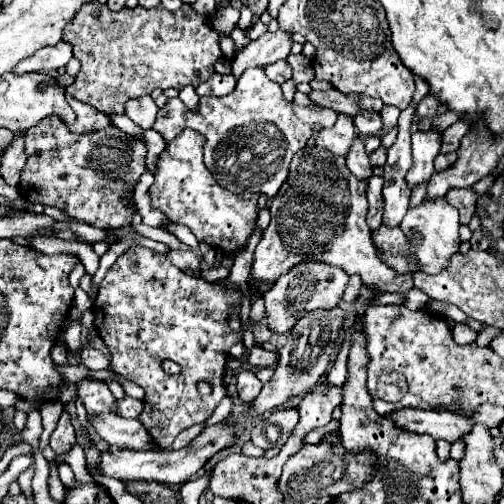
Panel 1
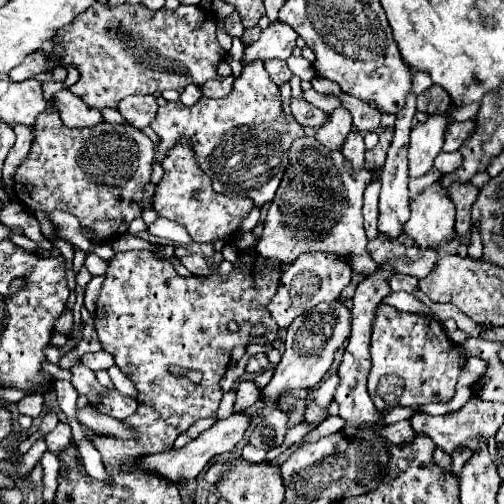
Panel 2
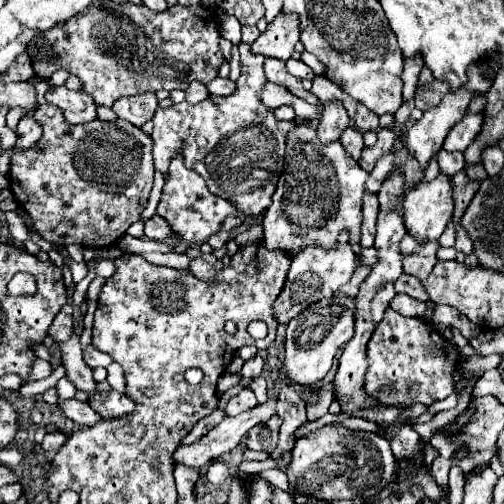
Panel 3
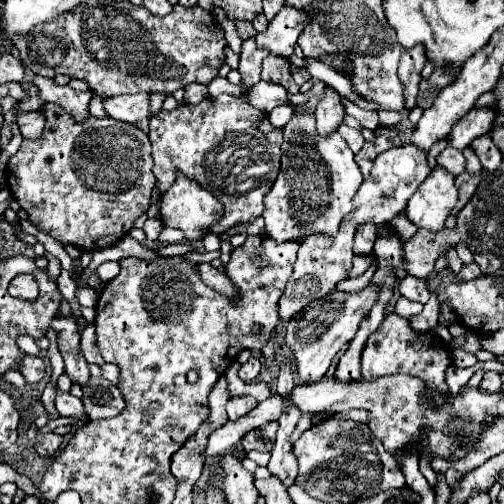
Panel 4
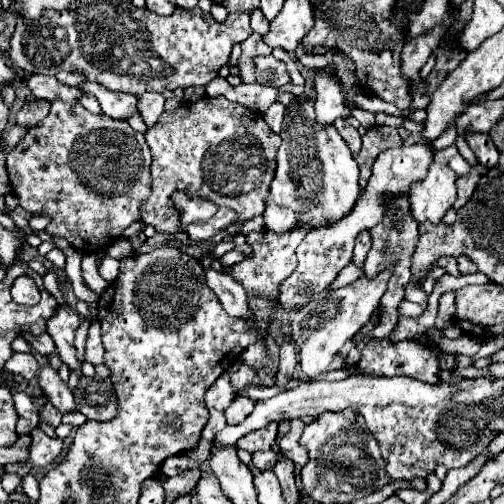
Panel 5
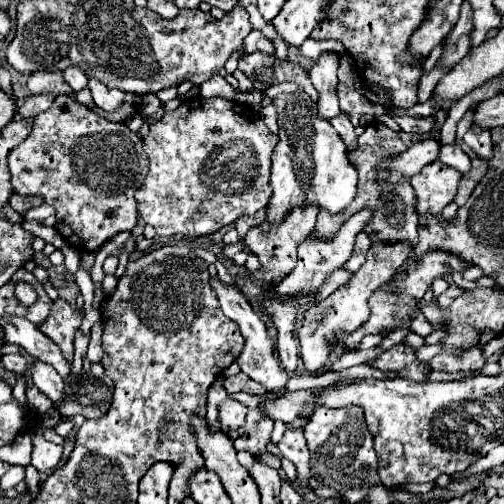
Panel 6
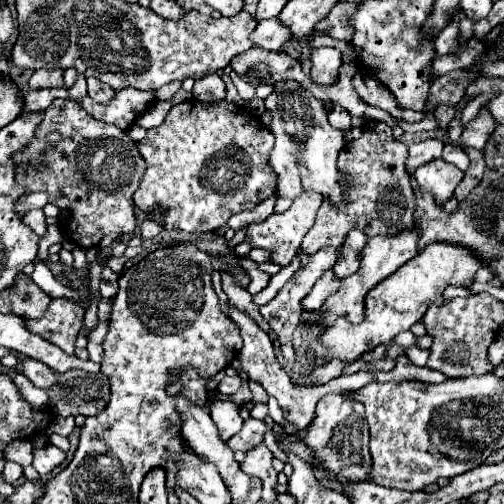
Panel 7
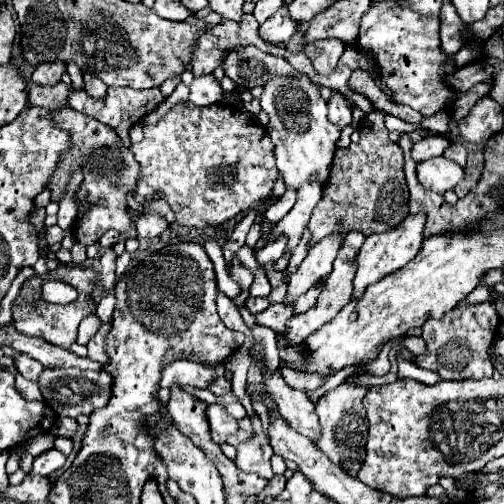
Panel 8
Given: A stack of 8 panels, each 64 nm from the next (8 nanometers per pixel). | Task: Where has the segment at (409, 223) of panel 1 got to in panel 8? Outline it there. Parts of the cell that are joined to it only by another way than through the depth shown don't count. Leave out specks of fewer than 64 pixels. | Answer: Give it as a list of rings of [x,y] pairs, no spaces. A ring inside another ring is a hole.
[[[444,156],[418,164],[418,182],[424,188],[438,192],[438,194],[454,190],[454,186],[462,178],[464,178],[464,170],[456,162],[444,158]]]

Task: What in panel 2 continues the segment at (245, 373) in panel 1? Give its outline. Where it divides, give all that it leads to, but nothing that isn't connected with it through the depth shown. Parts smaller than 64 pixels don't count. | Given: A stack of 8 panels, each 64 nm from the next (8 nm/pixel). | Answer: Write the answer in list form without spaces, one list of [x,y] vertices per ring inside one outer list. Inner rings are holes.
[[[240,380],[238,388],[236,388],[236,404],[234,404],[234,412],[240,412],[248,406],[252,406],[260,396],[260,388],[256,386],[254,380]]]

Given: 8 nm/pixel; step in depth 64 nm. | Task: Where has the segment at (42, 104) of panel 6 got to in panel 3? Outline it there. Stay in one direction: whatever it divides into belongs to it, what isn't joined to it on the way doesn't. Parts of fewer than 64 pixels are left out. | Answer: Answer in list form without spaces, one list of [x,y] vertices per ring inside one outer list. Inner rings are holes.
[[[24,116],[16,126],[16,134],[18,134],[18,142],[14,146],[14,152],[24,152],[24,150],[32,148],[40,140],[42,128],[32,116]]]

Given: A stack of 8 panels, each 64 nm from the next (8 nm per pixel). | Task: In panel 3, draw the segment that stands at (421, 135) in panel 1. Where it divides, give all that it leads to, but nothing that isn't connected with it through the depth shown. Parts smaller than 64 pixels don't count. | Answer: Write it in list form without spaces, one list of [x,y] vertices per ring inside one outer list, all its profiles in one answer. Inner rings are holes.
[[[448,92],[438,108],[424,112],[424,116],[408,130],[408,152],[420,164],[422,170],[442,148],[448,130],[464,118],[464,112],[472,98],[474,96],[468,96],[468,92]]]

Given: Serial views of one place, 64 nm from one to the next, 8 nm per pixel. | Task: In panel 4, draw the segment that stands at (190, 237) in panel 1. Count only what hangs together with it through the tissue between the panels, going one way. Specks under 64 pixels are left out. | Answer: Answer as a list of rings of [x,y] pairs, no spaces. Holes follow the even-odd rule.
[[[148,218],[146,220],[146,224],[144,224],[144,232],[146,232],[146,238],[148,240],[152,240],[152,242],[156,242],[158,240],[158,234],[162,232],[162,228],[164,228],[164,224],[156,218]]]

